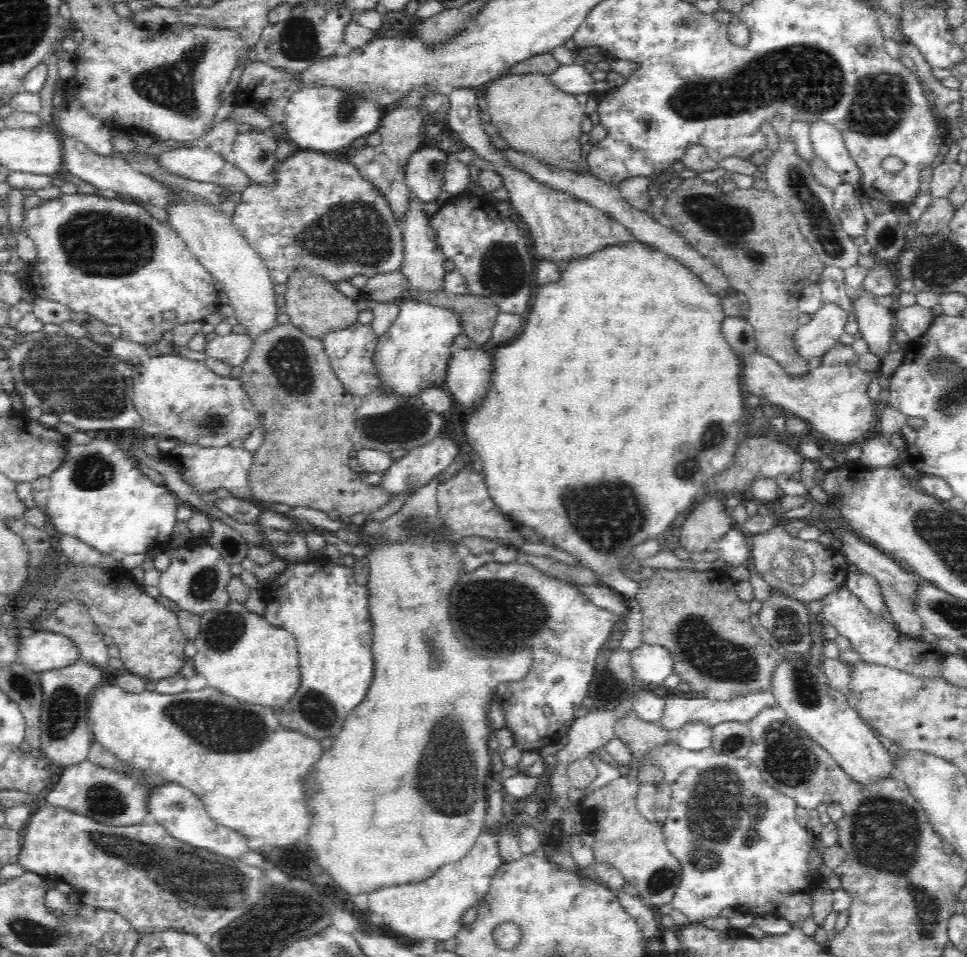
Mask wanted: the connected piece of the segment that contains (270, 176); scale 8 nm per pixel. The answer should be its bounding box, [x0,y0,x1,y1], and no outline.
[231,132,279,186]

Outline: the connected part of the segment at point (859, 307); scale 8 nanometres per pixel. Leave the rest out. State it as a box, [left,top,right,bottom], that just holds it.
[850,288,894,360]

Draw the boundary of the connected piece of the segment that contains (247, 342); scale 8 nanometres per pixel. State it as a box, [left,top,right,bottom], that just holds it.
[205,334,253,367]

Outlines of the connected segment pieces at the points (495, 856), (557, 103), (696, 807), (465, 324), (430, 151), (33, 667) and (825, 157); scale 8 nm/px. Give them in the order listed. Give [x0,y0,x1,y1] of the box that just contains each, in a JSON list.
[[368,830,501,940],[481,73,590,174],[634,740,823,928],[406,291,498,347],[406,145,450,203],[17,632,78,673],[809,121,861,190]]

